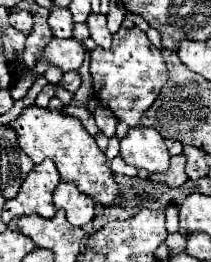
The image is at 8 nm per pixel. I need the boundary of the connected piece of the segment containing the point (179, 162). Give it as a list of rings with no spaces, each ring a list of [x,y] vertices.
[[[179,154],[179,156],[173,156],[171,158],[171,168],[169,172],[165,172],[165,176],[151,176],[151,180],[155,182],[165,182],[169,186],[181,186],[187,182],[187,174],[185,174],[185,156]]]

